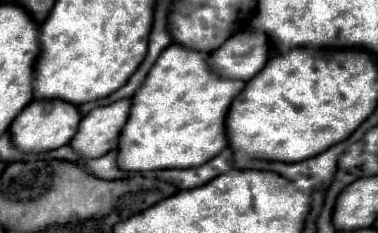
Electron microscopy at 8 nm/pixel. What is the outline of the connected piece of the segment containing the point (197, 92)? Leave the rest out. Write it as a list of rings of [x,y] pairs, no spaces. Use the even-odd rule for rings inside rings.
[[[169,45],[131,97],[127,123],[119,133],[117,167],[121,171],[199,167],[227,147],[225,115],[245,81],[221,79],[207,67],[207,55]]]

